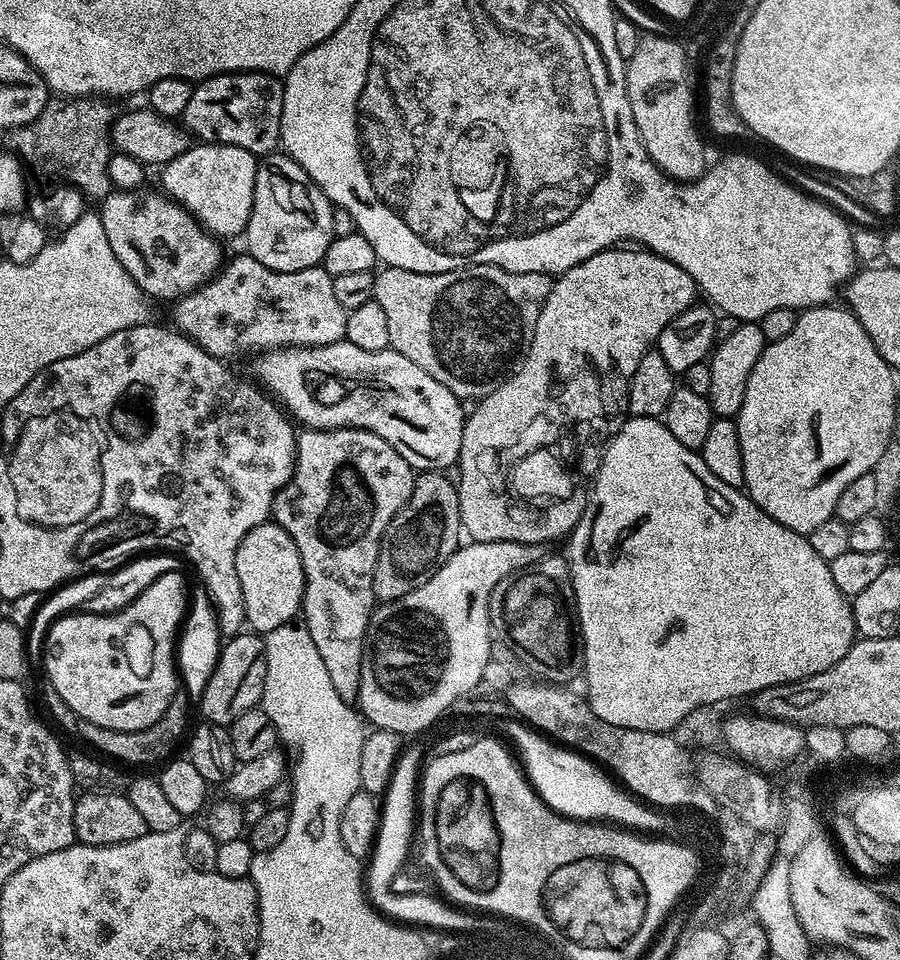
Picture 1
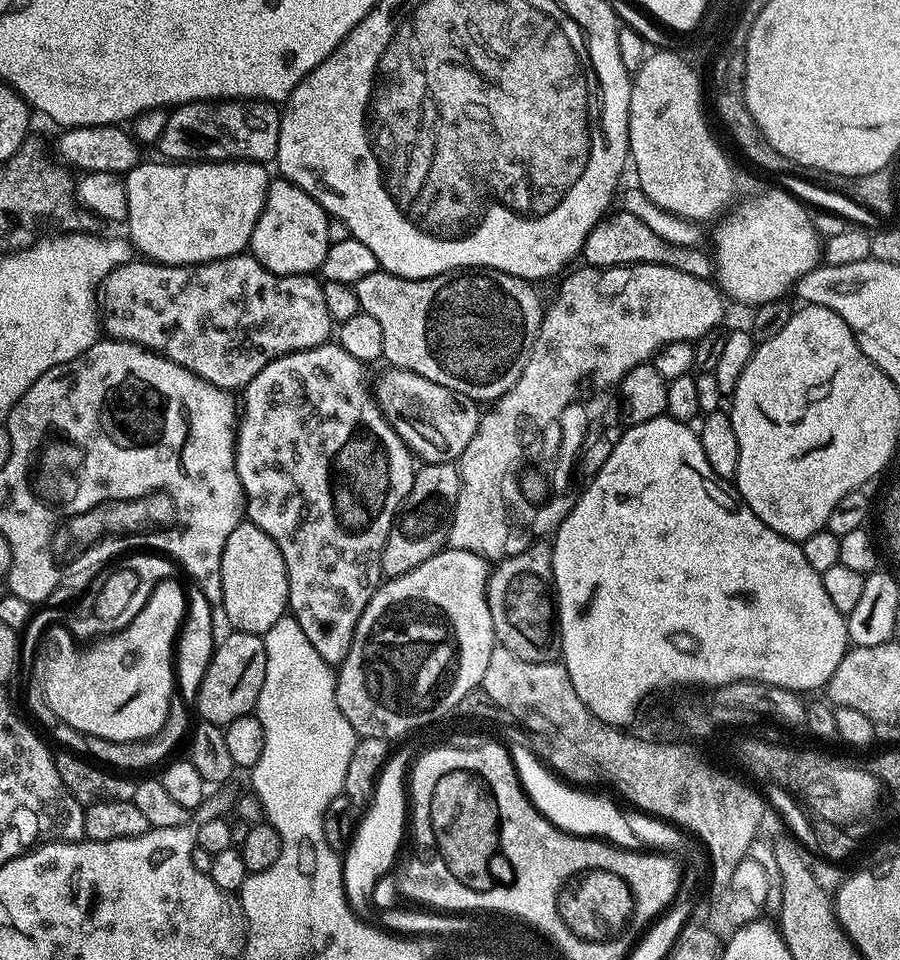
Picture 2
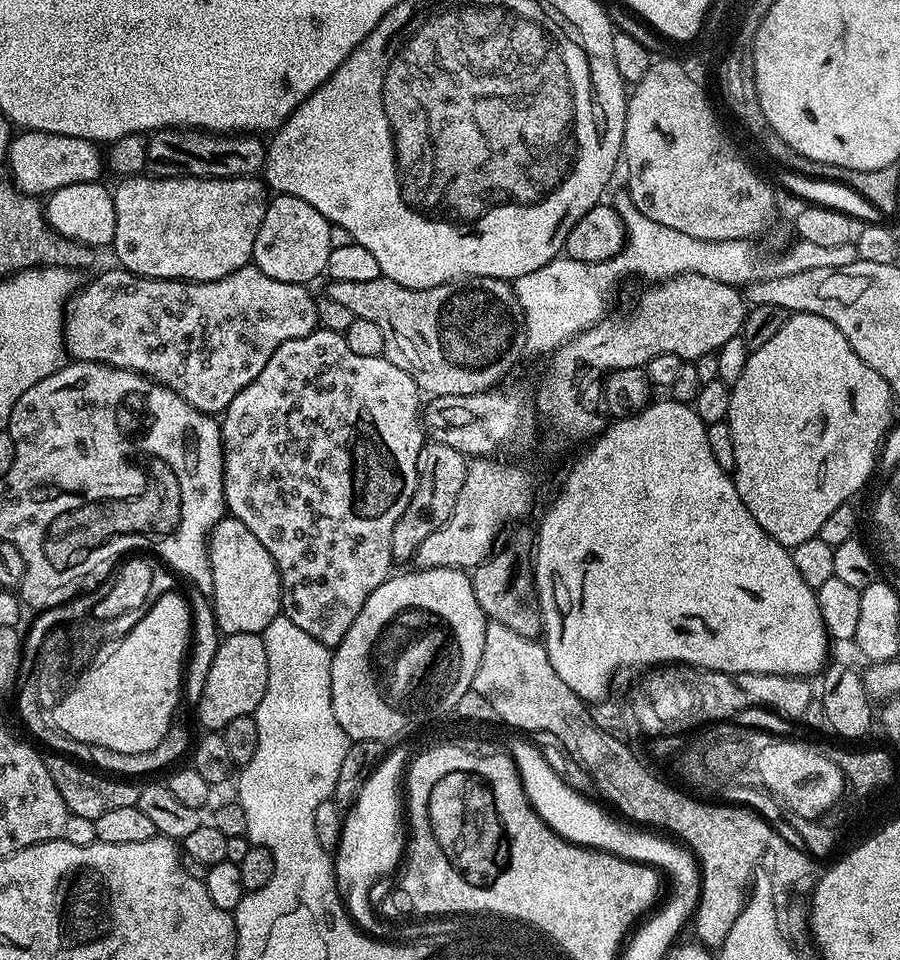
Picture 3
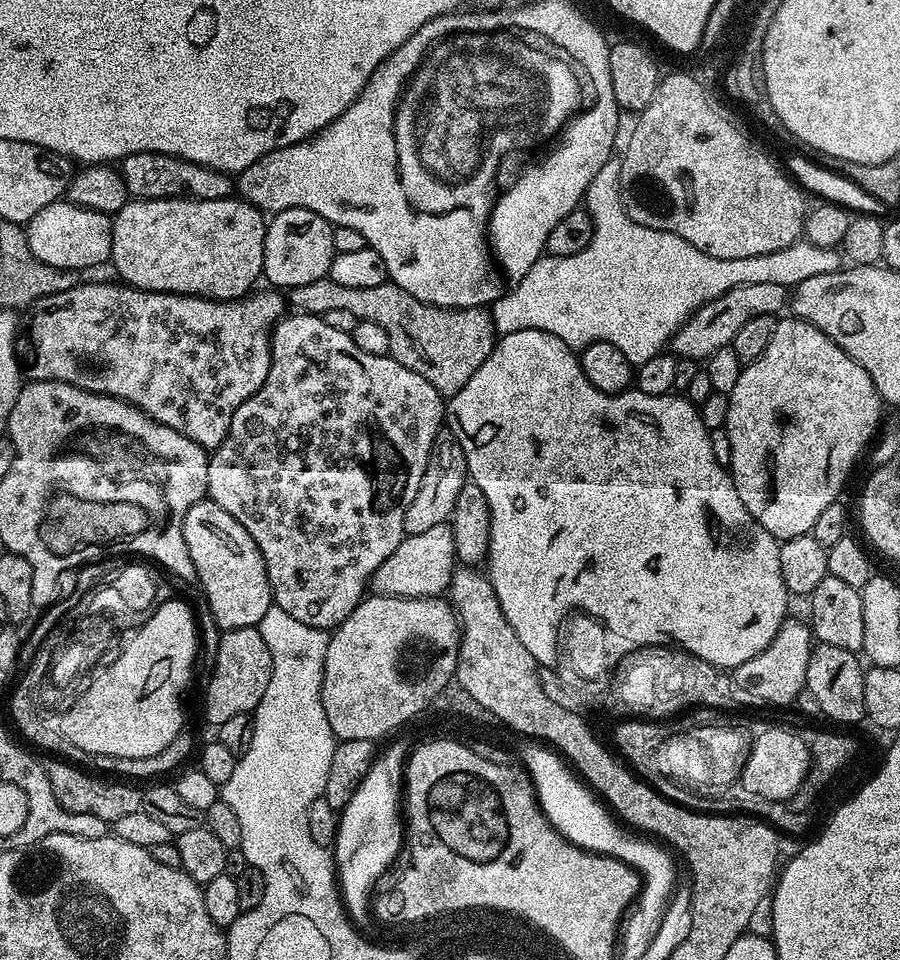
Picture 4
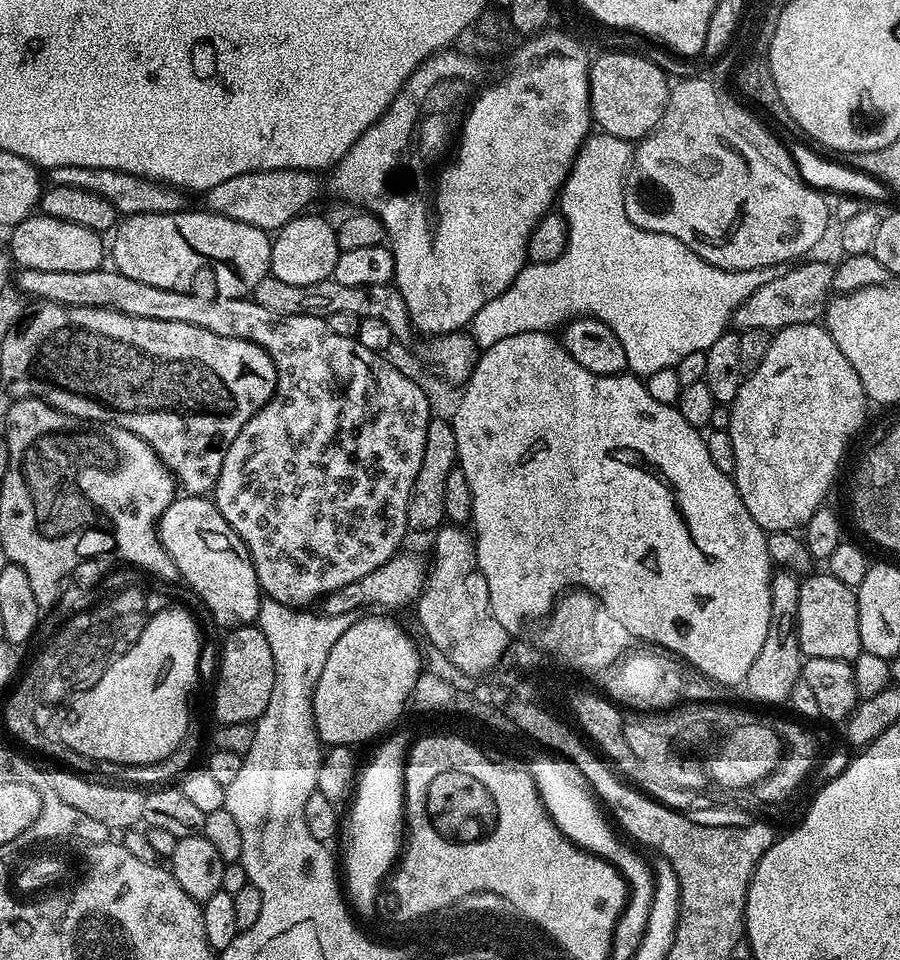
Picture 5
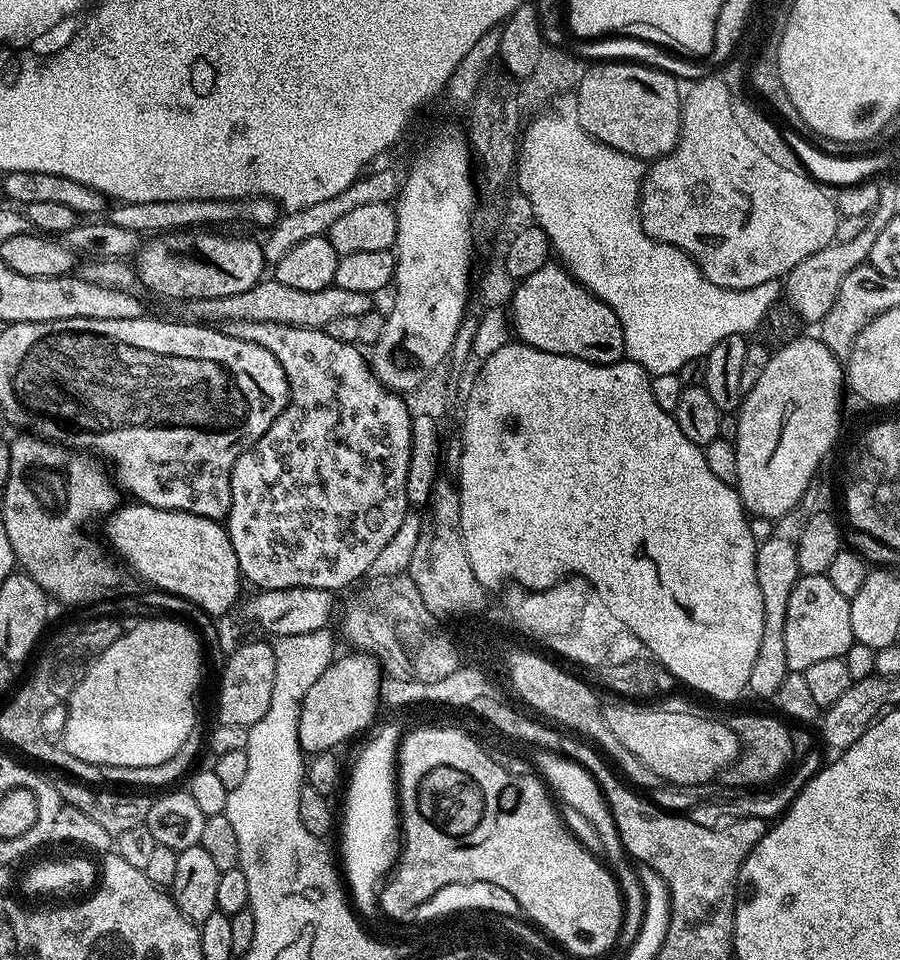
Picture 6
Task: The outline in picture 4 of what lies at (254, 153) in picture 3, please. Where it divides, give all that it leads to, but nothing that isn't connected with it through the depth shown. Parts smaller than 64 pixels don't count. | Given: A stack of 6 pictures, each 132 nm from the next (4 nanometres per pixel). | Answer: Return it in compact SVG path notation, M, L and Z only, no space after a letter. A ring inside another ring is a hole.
M131 152L119 161L120 176L124 179L129 197L149 200L150 198L191 197L194 200L213 200L233 195L234 180L229 173L217 172L214 168L205 168L203 164L189 164L188 161L162 154L161 152Z

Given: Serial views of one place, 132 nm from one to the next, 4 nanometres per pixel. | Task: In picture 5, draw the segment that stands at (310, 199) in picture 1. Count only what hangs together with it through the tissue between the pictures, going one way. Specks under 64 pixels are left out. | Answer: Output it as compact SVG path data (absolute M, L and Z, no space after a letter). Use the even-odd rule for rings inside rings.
M301 214L276 229L272 236L270 274L282 282L288 282L290 286L310 286L331 277L334 262L338 262L340 254L340 243L334 224L320 216Z

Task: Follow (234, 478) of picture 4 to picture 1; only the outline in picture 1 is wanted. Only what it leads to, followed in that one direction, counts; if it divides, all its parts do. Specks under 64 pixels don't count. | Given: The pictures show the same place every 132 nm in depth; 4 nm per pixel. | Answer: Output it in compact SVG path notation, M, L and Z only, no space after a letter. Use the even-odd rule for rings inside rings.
M304 428L296 437L296 465L290 479L278 490L272 503L271 519L298 546L304 571L304 602L302 623L310 630L310 638L326 670L334 690L343 700L356 700L358 686L362 678L362 654L364 635L373 608L378 601L372 585L374 562L378 562L380 539L386 526L398 514L398 510L410 498L414 470L378 434L361 428Z

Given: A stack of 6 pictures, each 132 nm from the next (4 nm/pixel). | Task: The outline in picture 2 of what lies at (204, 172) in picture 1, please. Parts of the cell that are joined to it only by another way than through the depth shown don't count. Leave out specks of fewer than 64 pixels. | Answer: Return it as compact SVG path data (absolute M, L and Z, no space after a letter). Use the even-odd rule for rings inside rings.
M201 160L134 165L124 176L127 235L141 257L158 264L205 264L227 256L241 255L251 245L254 226L264 209L269 170L255 160Z

